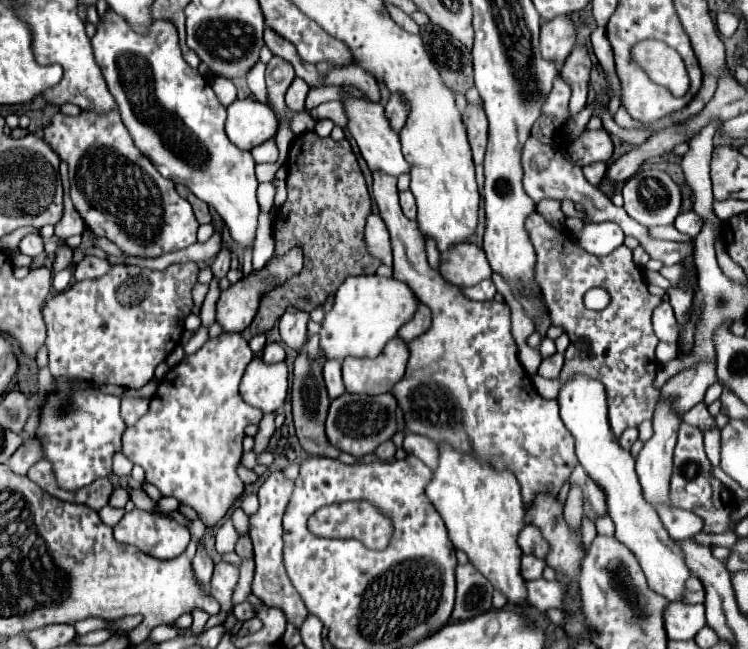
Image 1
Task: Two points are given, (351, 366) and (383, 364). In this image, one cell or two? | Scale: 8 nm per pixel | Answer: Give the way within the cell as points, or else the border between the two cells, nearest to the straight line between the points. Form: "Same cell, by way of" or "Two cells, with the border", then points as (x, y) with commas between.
Same cell, by way of (365, 368)

